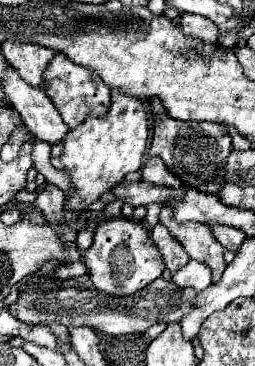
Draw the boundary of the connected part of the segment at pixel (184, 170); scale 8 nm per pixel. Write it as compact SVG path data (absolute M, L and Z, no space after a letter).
M149 100L153 108L153 138L149 146L149 156L159 156L167 168L183 180L185 186L197 188L199 192L217 194L225 184L225 172L221 172L229 152L231 136L217 122L181 122L173 120L165 110L161 100Z

